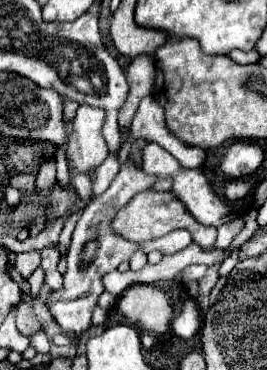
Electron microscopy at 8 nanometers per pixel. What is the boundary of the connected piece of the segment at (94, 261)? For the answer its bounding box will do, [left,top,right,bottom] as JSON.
[46,162,192,334]

